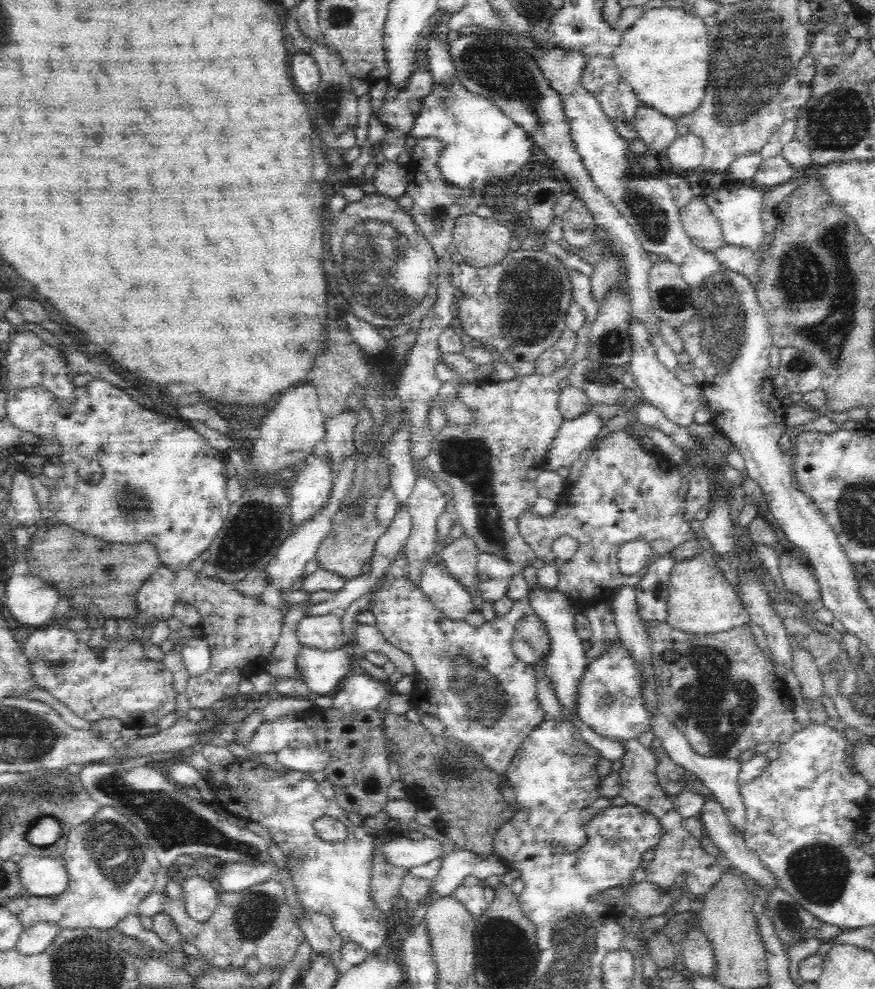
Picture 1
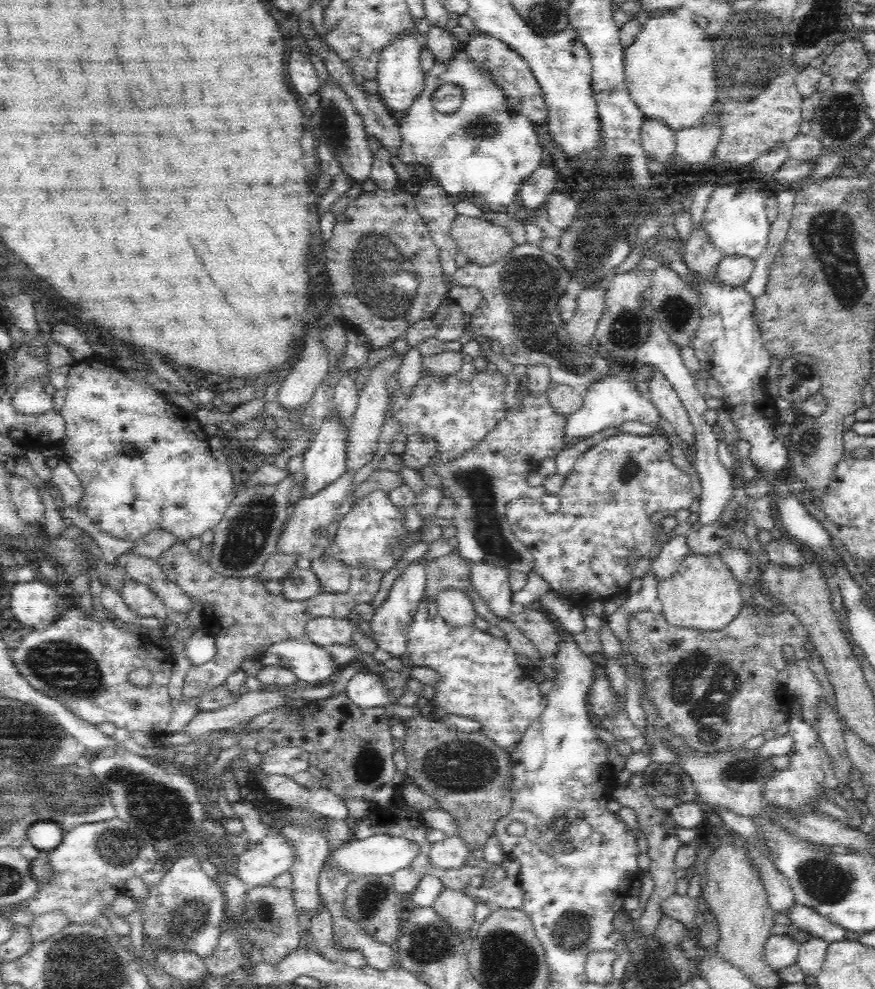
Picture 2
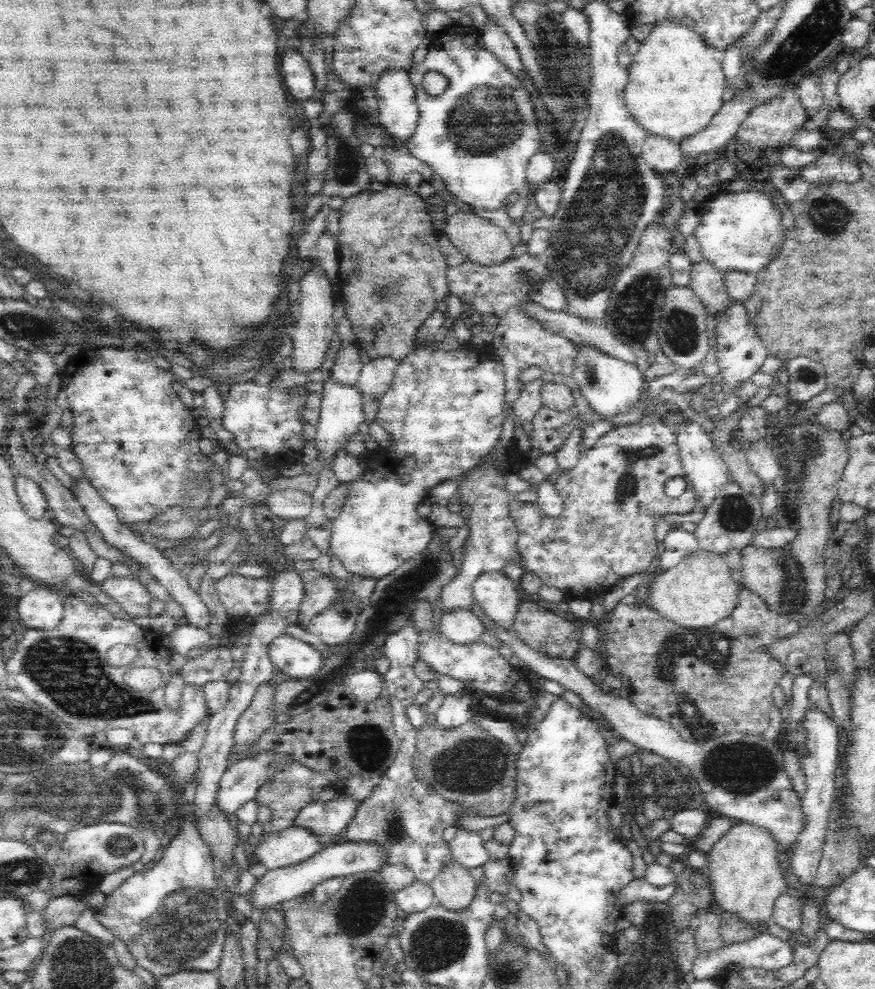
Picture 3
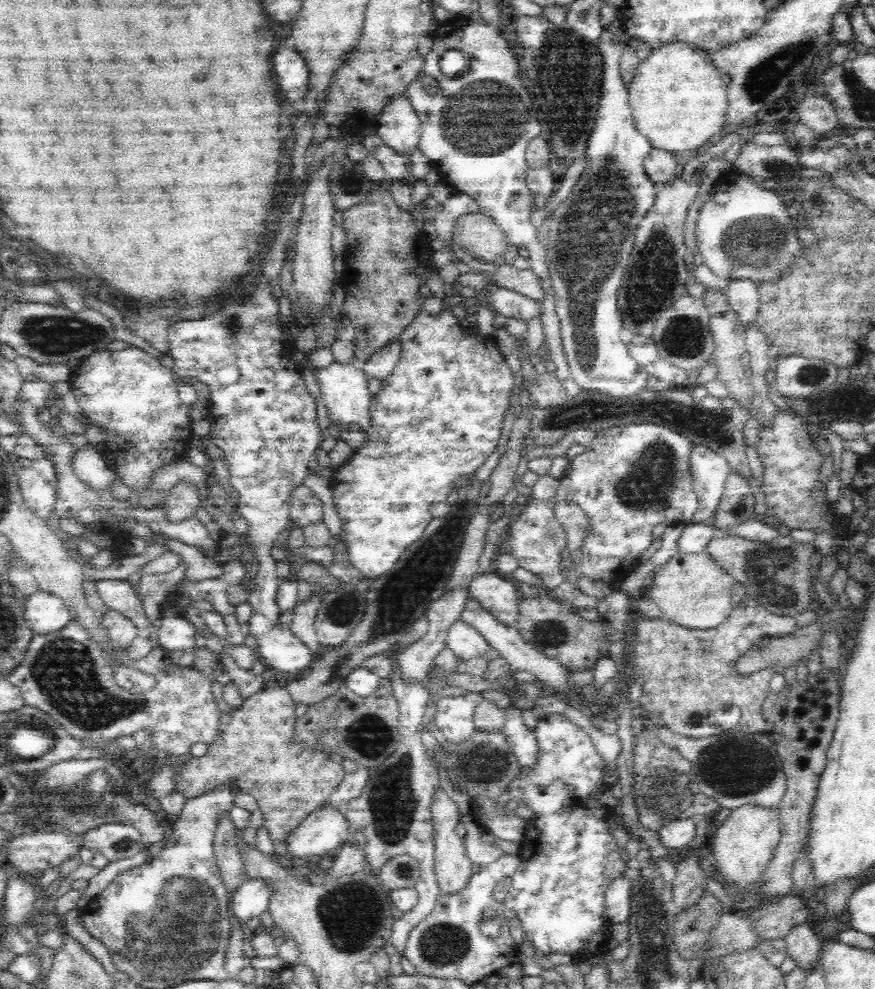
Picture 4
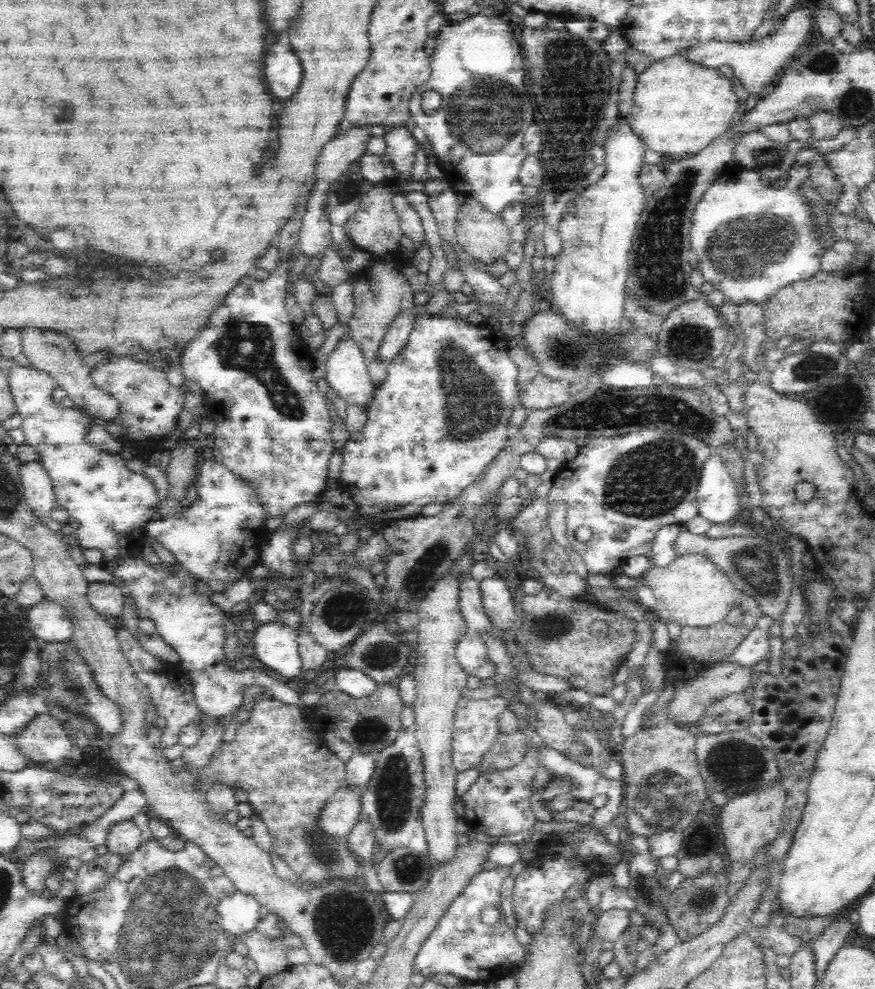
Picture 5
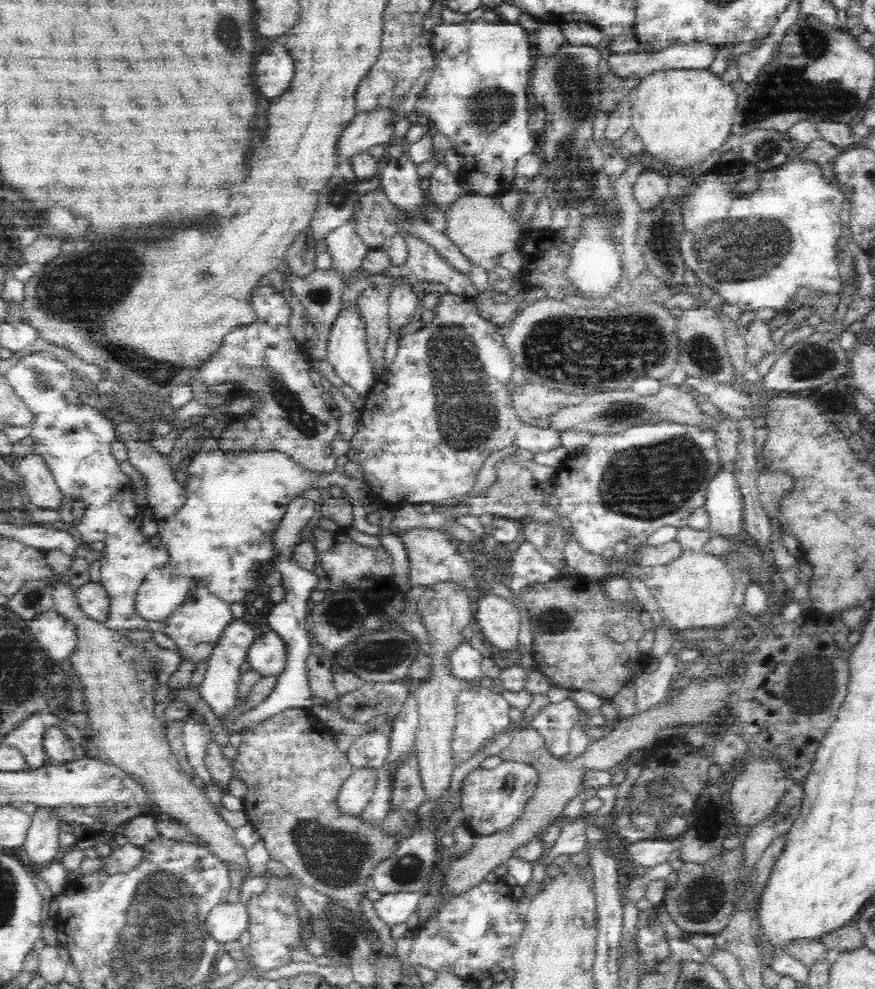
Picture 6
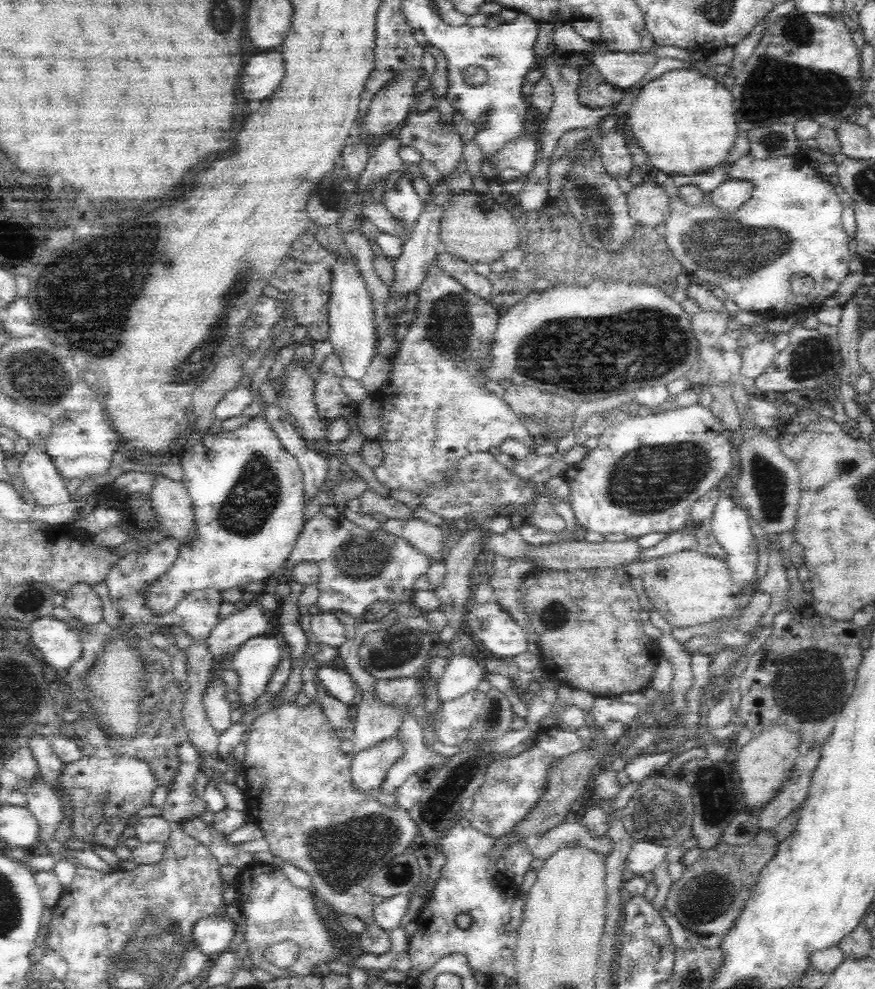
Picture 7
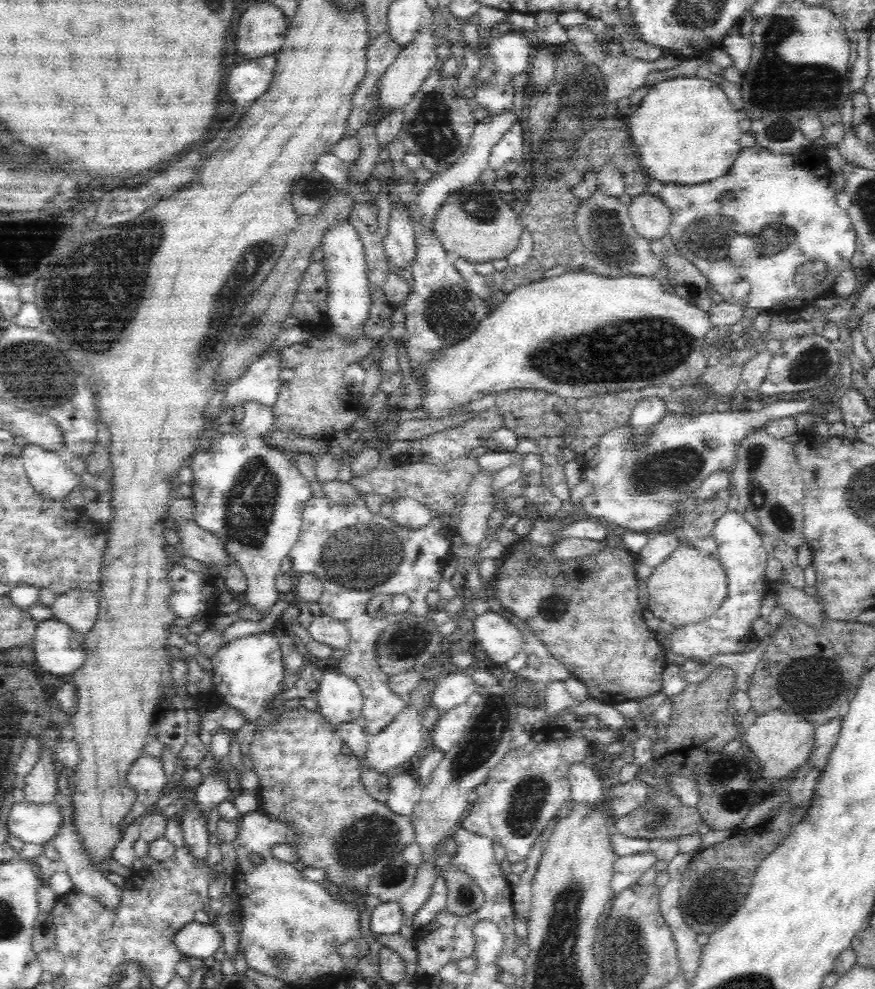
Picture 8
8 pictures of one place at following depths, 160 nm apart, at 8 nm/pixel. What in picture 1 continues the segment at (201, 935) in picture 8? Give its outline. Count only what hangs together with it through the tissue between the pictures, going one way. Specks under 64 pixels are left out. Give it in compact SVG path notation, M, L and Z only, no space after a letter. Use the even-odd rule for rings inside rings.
M426 837L423 840L408 840L408 838L390 840L382 844L380 850L386 854L386 859L390 861L390 864L406 870L440 860L449 852L445 851L442 842Z

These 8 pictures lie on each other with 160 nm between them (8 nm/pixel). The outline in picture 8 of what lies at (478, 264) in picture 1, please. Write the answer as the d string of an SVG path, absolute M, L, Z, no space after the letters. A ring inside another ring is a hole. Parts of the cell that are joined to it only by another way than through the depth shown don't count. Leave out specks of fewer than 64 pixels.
M478 182L450 196L442 205L433 226L433 233L444 247L451 263L456 258L478 264L492 262L506 258L512 250L516 250L524 231L520 225L520 215L498 194L500 192L493 186L488 187Z

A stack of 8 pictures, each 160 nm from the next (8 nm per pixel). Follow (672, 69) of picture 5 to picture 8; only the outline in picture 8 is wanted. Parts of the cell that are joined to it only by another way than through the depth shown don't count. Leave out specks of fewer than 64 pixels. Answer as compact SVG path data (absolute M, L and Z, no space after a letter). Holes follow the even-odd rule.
M678 76L650 86L628 120L628 133L650 179L696 184L726 174L740 152L741 115L712 78ZM648 191L632 196L629 217L636 232L649 241L666 235L671 222L668 206L660 197Z

